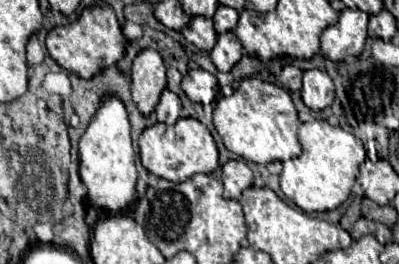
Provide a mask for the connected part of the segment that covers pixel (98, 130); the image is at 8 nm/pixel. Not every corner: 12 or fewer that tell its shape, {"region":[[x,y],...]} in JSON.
{"region":[[104,93],[78,143],[94,207],[126,211],[136,163],[124,103]]}

